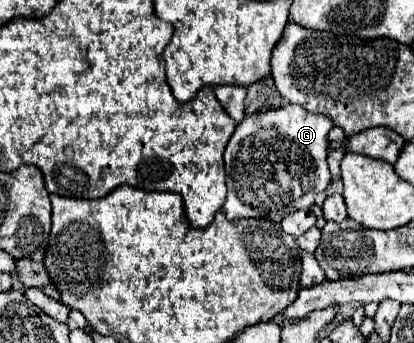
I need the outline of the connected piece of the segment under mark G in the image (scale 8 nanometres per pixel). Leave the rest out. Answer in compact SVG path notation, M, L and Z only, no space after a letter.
M287 104L279 110L245 116L225 148L225 216L229 220L269 218L281 222L285 214L309 210L315 204L317 194L331 184L327 168L327 134L333 126L333 120L325 114L311 114L299 104Z

